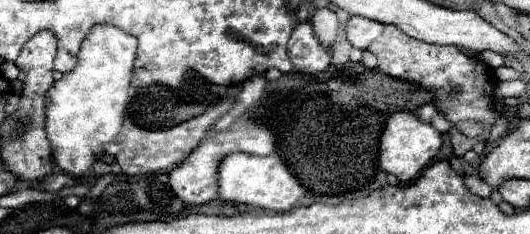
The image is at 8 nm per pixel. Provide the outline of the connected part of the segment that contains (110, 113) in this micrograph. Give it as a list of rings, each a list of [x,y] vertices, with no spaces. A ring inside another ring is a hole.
[[[96,26],[82,42],[78,66],[46,92],[46,136],[52,144],[52,156],[64,172],[80,182],[86,180],[84,174],[104,154],[104,146],[116,140],[122,128],[132,90],[134,54],[134,36],[114,26]]]

